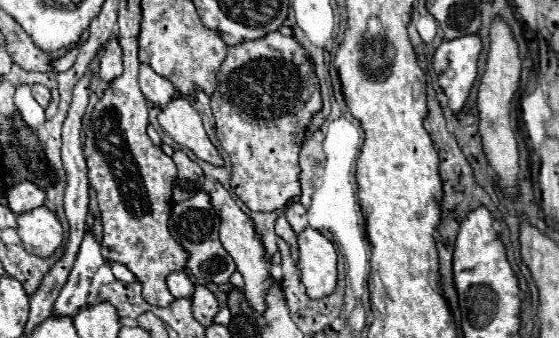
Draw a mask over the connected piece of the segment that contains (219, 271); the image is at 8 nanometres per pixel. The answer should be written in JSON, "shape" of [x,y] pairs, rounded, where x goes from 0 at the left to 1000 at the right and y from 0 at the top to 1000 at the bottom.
{"shape":[[[360,565],[356,577],[342,583],[338,595],[313,601],[309,630],[306,630],[306,654],[302,654],[302,683],[338,749],[335,802],[345,820],[363,825],[363,831],[377,831],[388,843],[410,831],[413,808],[420,802],[420,772],[413,766],[413,754],[399,737],[399,725],[392,713],[392,636],[381,624],[377,583],[370,565]]]}

